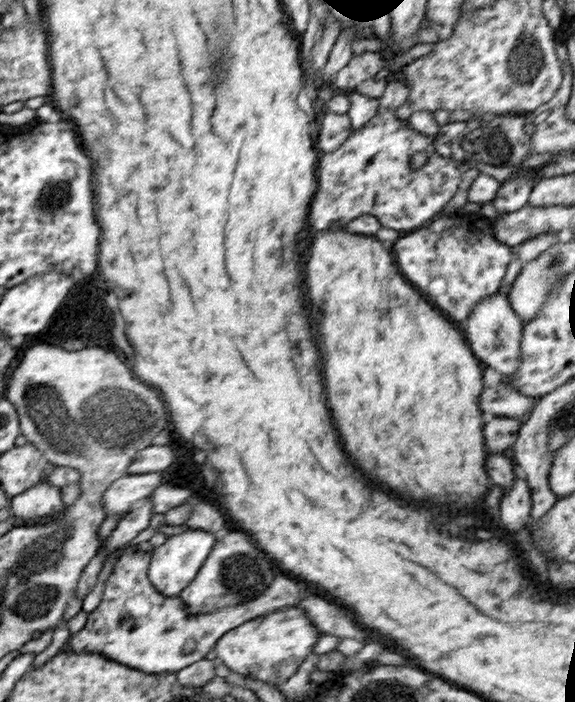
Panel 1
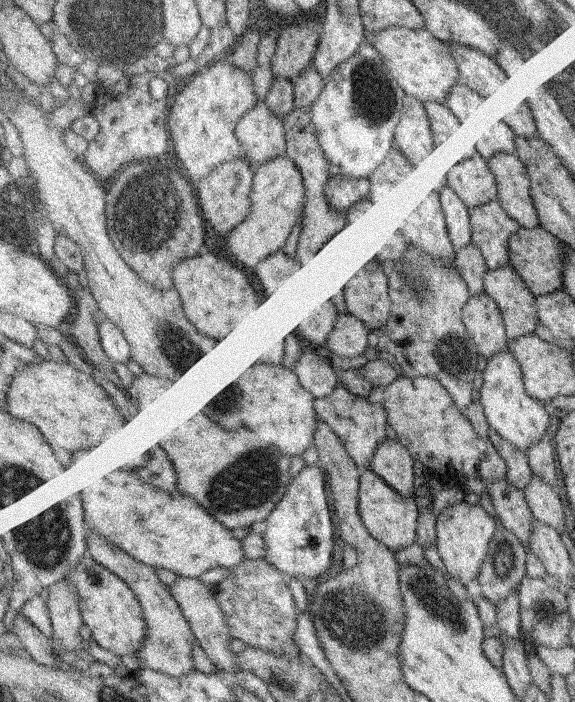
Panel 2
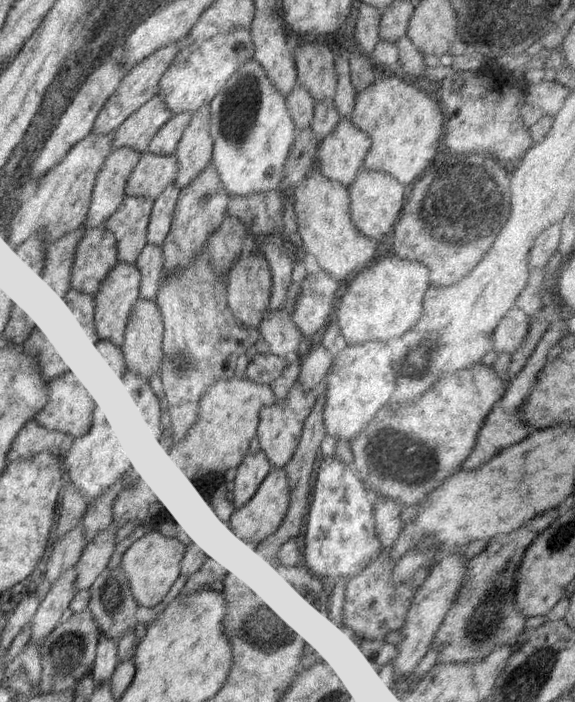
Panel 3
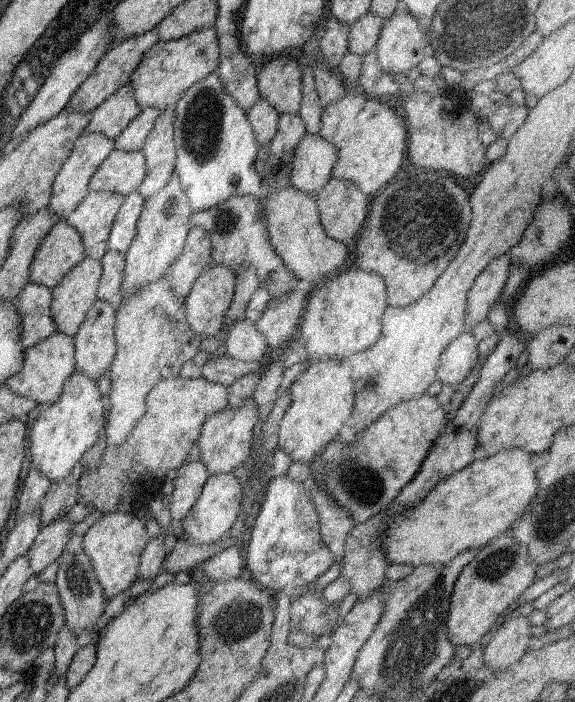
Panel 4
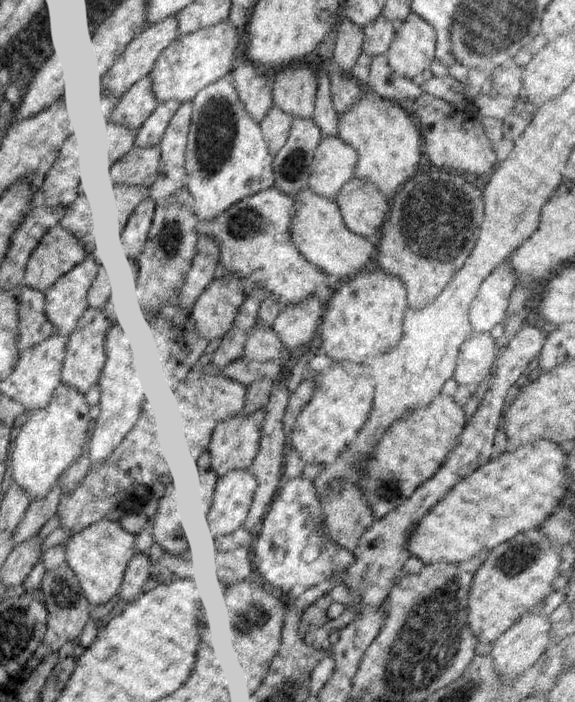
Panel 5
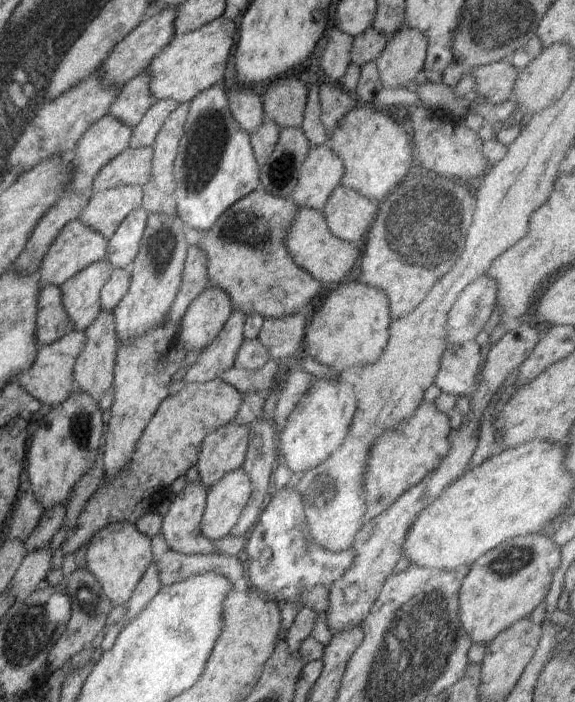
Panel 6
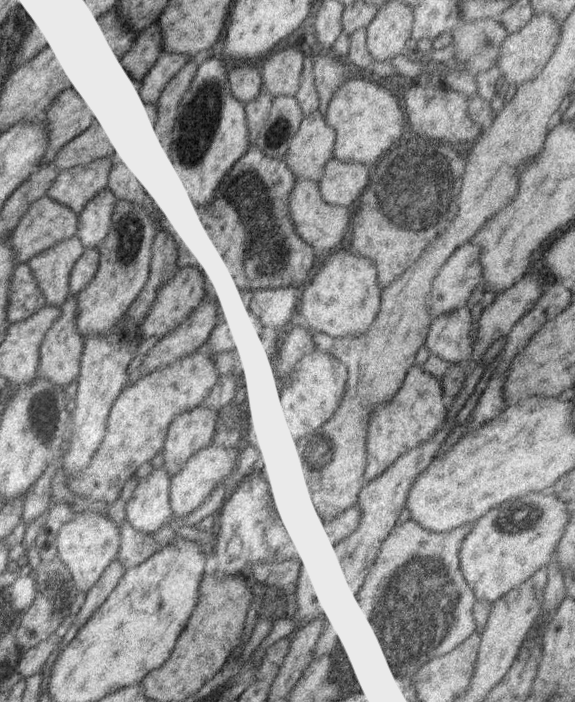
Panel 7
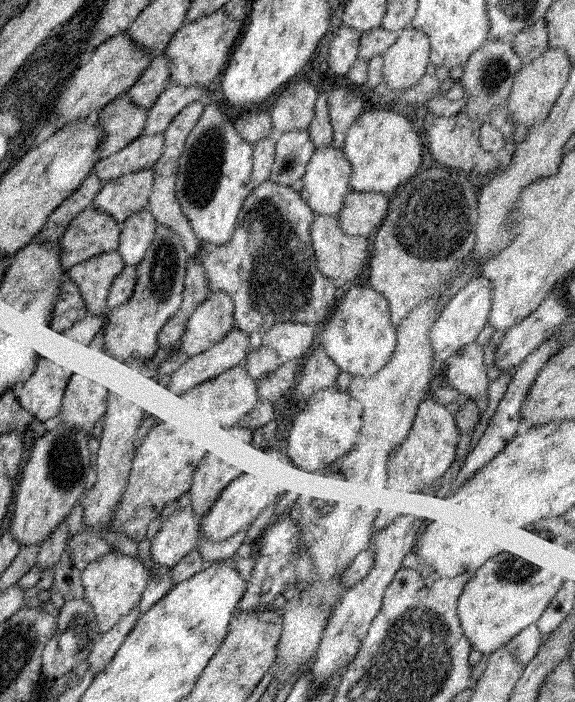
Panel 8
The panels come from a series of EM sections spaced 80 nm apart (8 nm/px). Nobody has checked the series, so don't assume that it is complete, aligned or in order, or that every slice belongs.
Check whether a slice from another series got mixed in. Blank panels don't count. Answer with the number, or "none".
1

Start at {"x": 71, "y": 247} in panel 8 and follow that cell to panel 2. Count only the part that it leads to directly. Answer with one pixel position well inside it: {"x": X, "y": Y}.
{"x": 537, "y": 258}

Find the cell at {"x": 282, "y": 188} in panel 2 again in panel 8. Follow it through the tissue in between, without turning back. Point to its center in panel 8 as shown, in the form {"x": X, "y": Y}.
{"x": 339, "y": 256}

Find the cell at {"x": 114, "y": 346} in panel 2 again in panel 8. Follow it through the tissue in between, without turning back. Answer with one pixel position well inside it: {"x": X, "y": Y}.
{"x": 466, "y": 371}

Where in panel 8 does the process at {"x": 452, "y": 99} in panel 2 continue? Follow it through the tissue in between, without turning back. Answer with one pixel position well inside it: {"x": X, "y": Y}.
{"x": 145, "y": 92}

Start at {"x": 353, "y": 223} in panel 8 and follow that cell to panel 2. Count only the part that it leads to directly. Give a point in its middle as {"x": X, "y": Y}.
{"x": 225, "y": 194}

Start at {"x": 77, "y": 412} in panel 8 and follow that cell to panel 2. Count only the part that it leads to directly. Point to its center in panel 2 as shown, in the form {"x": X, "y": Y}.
{"x": 481, "y": 317}

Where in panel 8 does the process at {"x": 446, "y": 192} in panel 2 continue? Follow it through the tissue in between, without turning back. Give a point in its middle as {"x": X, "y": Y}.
{"x": 136, "y": 235}

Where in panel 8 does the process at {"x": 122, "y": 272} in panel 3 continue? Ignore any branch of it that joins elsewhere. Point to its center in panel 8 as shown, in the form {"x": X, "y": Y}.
{"x": 95, "y": 277}

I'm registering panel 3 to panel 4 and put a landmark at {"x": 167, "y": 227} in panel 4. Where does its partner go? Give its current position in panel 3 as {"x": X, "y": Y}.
{"x": 202, "y": 224}

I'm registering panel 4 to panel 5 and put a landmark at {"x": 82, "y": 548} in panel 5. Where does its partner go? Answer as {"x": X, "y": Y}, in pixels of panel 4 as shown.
{"x": 100, "y": 544}

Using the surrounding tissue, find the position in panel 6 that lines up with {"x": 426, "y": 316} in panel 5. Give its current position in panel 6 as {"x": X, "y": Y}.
{"x": 408, "y": 320}

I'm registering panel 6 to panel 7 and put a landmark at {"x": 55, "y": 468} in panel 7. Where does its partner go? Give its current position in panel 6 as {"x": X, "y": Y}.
{"x": 89, "y": 489}

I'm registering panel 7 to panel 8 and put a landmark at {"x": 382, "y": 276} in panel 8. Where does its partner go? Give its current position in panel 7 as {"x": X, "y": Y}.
{"x": 369, "y": 246}

